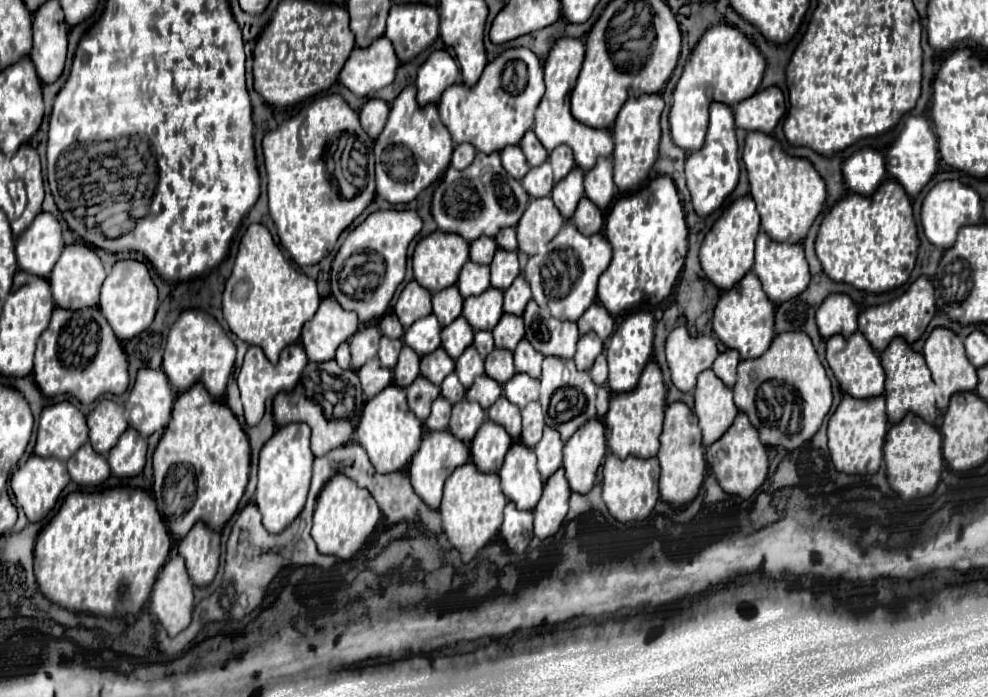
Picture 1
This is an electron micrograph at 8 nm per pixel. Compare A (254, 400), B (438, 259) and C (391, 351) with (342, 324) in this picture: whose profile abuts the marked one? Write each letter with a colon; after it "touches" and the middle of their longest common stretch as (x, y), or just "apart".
A: touches (304, 350)
B: apart
C: apart

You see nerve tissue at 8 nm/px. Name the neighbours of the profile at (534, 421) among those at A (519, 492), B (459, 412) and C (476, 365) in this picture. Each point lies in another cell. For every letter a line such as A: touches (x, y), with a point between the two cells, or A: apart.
A: touches (525, 444)
B: apart
C: apart

